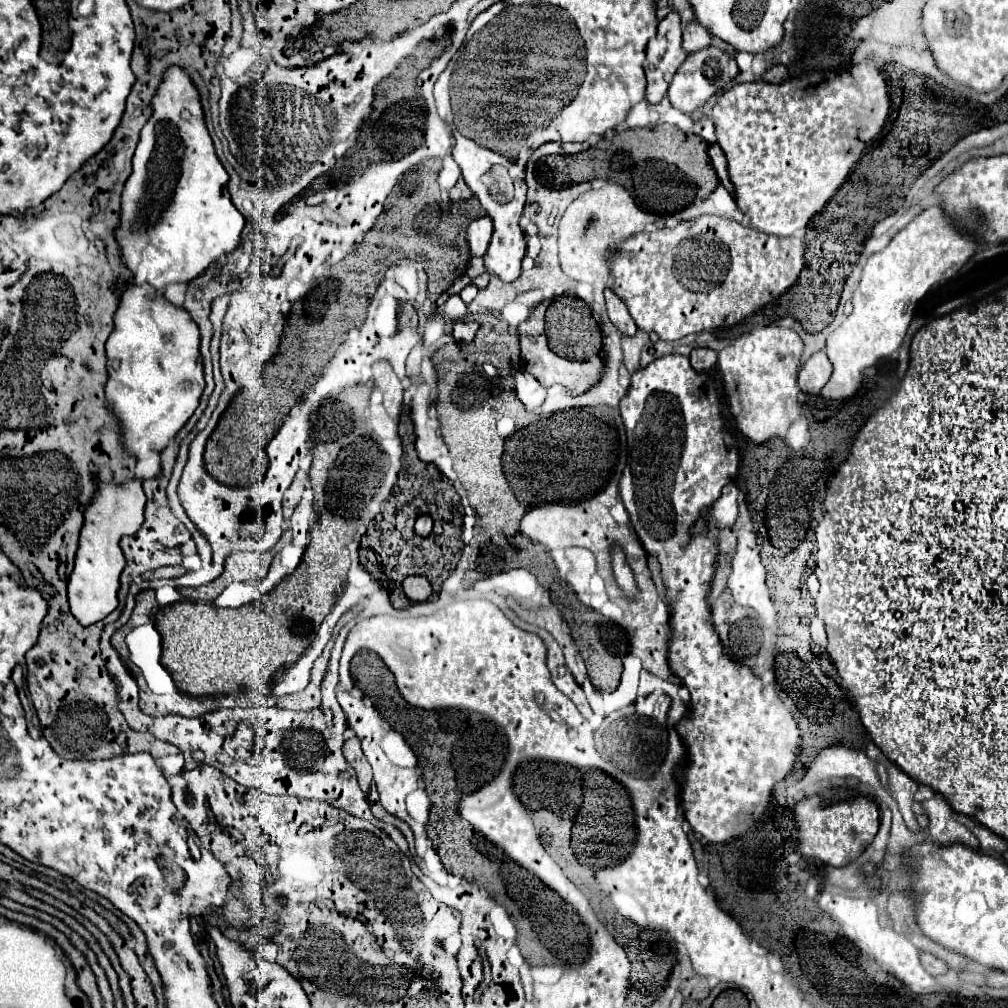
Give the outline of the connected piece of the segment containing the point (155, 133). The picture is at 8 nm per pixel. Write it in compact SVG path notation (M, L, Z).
M178 64L168 66L162 74L162 82L152 98L152 116L140 132L132 164L134 170L122 190L120 224L114 230L114 238L120 246L120 260L134 274L134 280L148 280L156 294L164 294L168 284L192 282L220 256L238 248L244 216L230 200L226 188L228 172L214 152L214 142L204 124L200 94L190 74Z

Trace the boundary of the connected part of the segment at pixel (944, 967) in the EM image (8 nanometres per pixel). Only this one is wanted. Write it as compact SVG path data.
M922 952L920 960L922 960L922 966L928 970L928 974L932 974L932 976L942 976L948 972L948 964L928 952Z

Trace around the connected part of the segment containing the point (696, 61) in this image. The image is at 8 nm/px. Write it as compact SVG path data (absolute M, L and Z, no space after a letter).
M708 46L704 50L698 50L696 54L690 54L686 58L686 62L680 66L680 70L676 72L676 78L672 80L670 88L668 88L668 98L672 102L674 108L678 108L680 112L694 112L698 108L702 108L710 96L718 94L732 78L738 76L738 66L736 60L730 58L726 52Z

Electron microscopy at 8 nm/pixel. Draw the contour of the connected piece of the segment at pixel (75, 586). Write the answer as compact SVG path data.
M128 482L128 486L100 486L100 494L92 498L92 506L84 512L84 526L80 532L80 548L76 554L76 566L68 582L70 612L82 626L90 626L106 618L118 606L116 592L120 588L120 574L124 570L124 554L120 550L120 538L134 534L144 522L146 496L142 482Z

